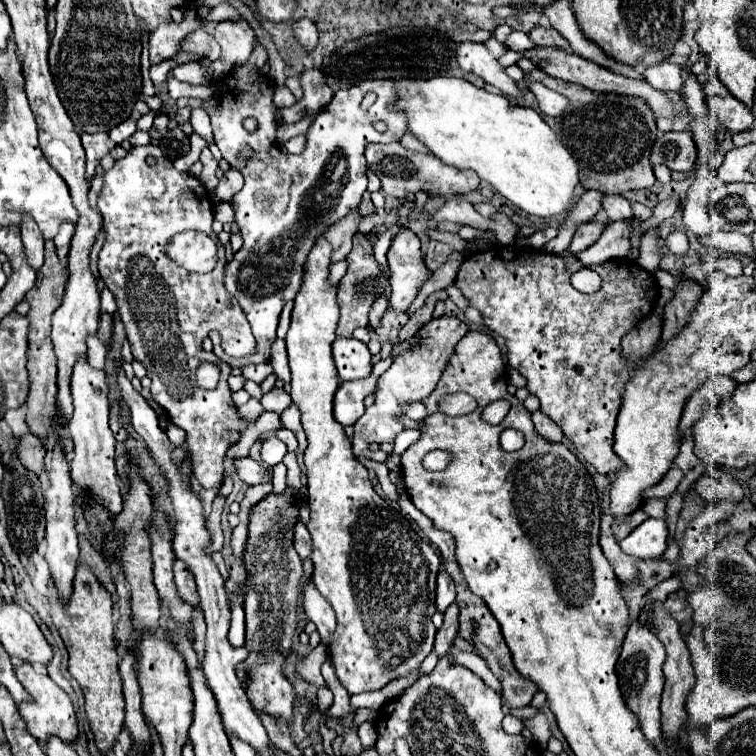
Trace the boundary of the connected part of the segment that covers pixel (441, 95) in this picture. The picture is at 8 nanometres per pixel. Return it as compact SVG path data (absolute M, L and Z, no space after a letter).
M433 77L433 79L397 79L397 101L391 109L403 111L409 131L421 141L437 159L457 169L471 169L481 179L493 185L505 199L537 217L557 217L571 209L575 187L579 185L579 167L573 155L557 141L557 135L531 107L511 105L505 95L495 95L485 89L477 89L465 79L457 77Z

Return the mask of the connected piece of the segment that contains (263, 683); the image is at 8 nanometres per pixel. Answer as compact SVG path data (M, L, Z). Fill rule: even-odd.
M291 491L283 495L269 495L259 501L251 511L249 541L245 547L247 567L247 593L245 593L245 617L247 617L247 643L249 657L245 659L249 669L249 685L245 689L253 709L265 711L273 717L293 719L295 693L291 683L283 677L281 665L291 649L291 639L297 627L297 597L299 579L303 575L303 563L297 551L293 551L293 525L297 521L299 507L293 503Z

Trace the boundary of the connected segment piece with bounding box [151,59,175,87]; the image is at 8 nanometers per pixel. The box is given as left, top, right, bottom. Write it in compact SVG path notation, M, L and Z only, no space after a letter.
M167 59L167 61L163 61L163 63L159 63L159 65L153 65L151 67L151 77L153 77L153 85L157 87L157 85L161 85L165 79L167 79L167 75L169 75L169 71L175 67L175 63L171 61L171 59Z

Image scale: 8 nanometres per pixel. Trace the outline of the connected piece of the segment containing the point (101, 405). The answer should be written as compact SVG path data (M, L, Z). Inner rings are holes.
M79 359L75 363L71 375L71 393L73 393L73 415L69 419L69 431L75 443L75 457L71 461L71 477L77 487L87 489L93 499L97 499L113 519L121 513L121 493L119 479L115 473L115 437L109 429L109 399L107 399L107 383L105 373L93 369L87 359Z

